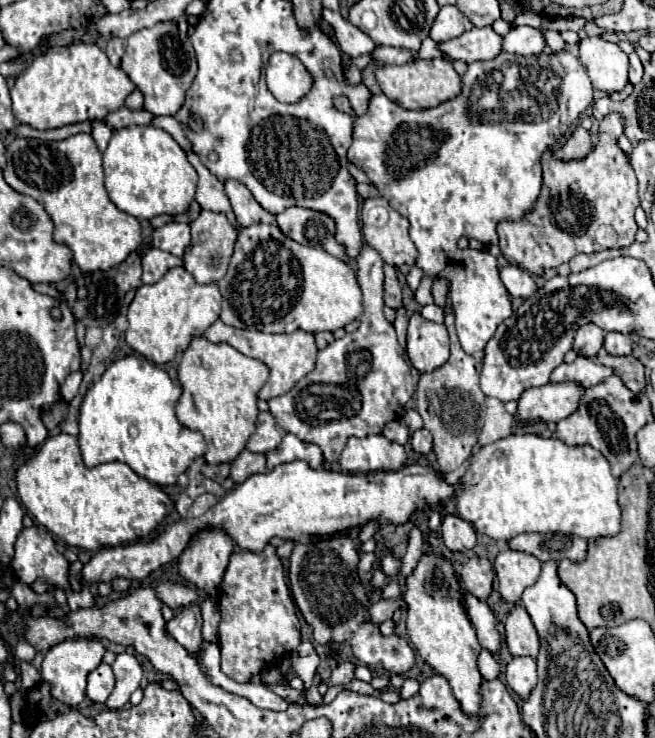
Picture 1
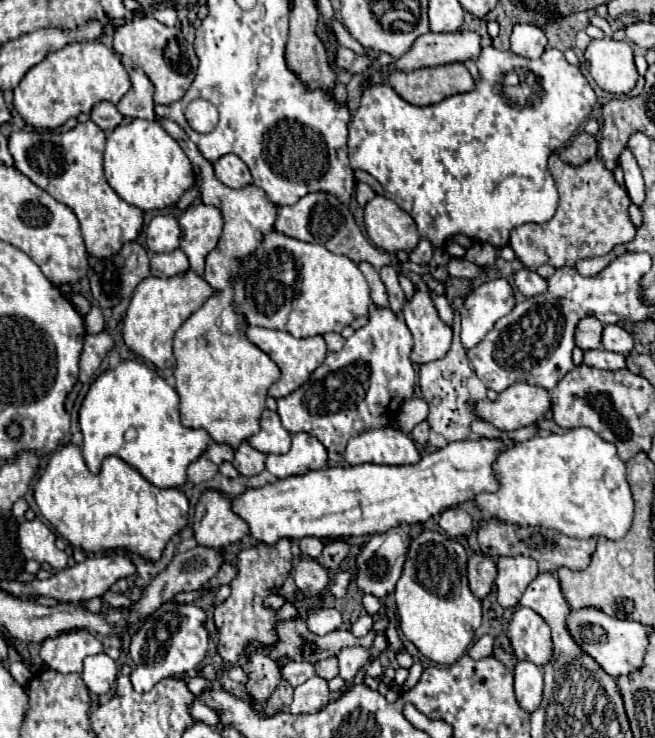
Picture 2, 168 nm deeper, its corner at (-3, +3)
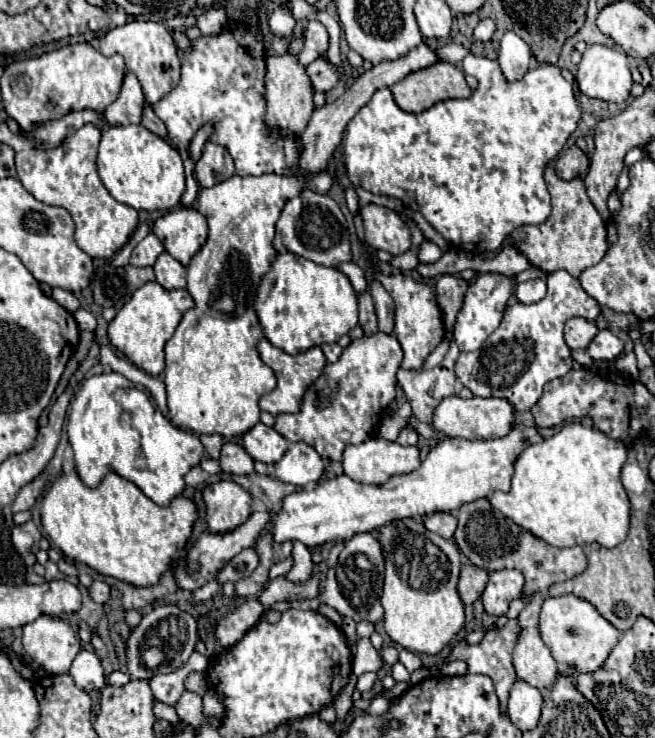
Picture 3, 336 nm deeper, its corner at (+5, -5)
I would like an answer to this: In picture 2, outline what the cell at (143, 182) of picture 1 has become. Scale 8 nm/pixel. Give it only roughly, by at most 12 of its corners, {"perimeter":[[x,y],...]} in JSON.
{"perimeter":[[156,123],[106,139],[110,187],[142,211],[174,205],[192,163]]}

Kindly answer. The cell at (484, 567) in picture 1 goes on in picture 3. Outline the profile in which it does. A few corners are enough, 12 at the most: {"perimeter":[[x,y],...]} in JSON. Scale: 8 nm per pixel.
{"perimeter":[[462,565],[458,593],[464,605],[480,599],[488,573]]}

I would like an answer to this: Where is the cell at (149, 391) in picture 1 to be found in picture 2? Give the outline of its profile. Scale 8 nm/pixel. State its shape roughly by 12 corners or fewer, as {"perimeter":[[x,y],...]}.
{"perimeter":[[142,361],[94,379],[80,407],[92,473],[116,455],[160,489],[210,445]]}

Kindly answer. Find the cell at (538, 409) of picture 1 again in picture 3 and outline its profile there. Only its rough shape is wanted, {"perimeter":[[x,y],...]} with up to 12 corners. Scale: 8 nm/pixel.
{"perimeter":[[448,397],[434,431],[448,437],[504,437],[516,409],[496,397]]}

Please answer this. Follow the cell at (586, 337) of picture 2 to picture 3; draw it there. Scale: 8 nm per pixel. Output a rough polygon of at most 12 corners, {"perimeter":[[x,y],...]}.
{"perimeter":[[582,317],[566,323],[564,339],[570,349],[584,351],[598,327]]}

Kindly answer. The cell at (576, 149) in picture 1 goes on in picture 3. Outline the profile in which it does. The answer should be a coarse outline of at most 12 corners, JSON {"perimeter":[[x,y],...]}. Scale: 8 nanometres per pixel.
{"perimeter":[[578,147],[566,149],[554,163],[562,179],[584,177],[588,157]]}

